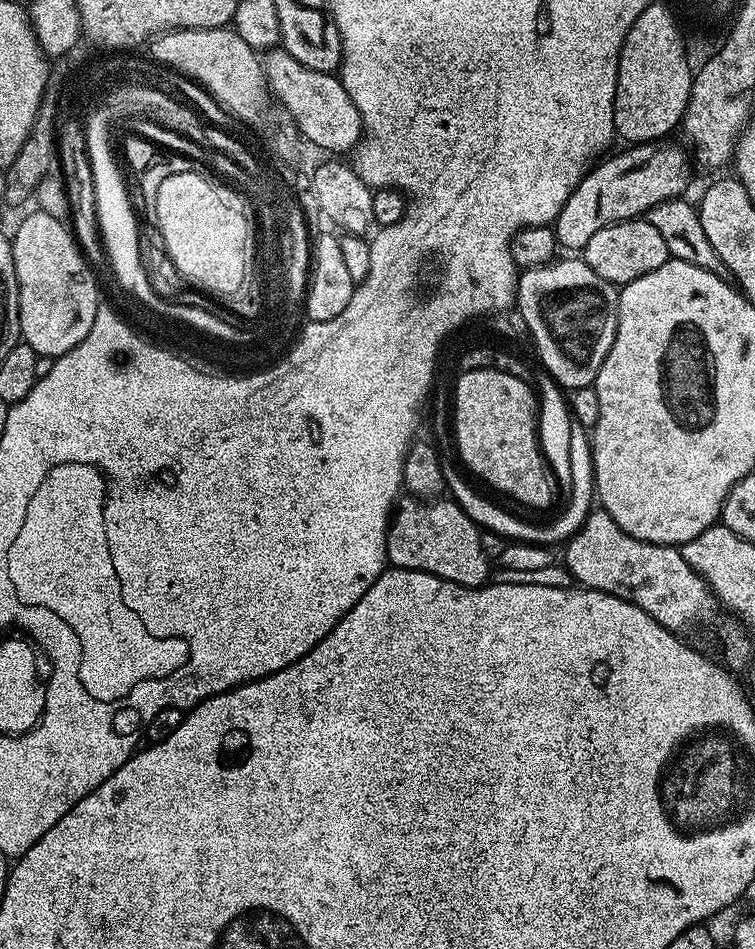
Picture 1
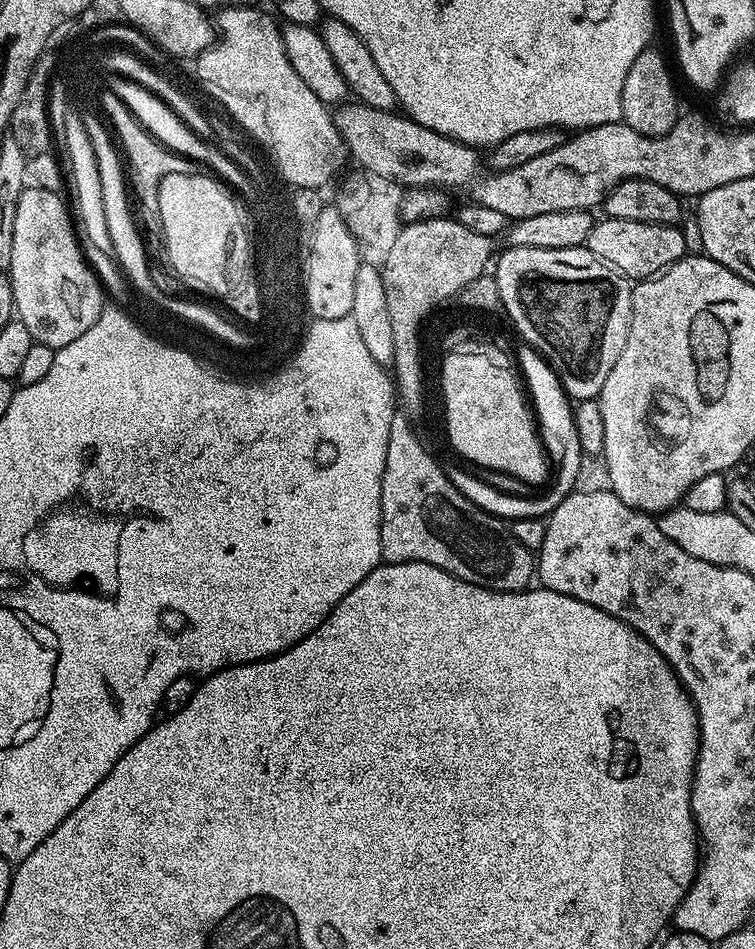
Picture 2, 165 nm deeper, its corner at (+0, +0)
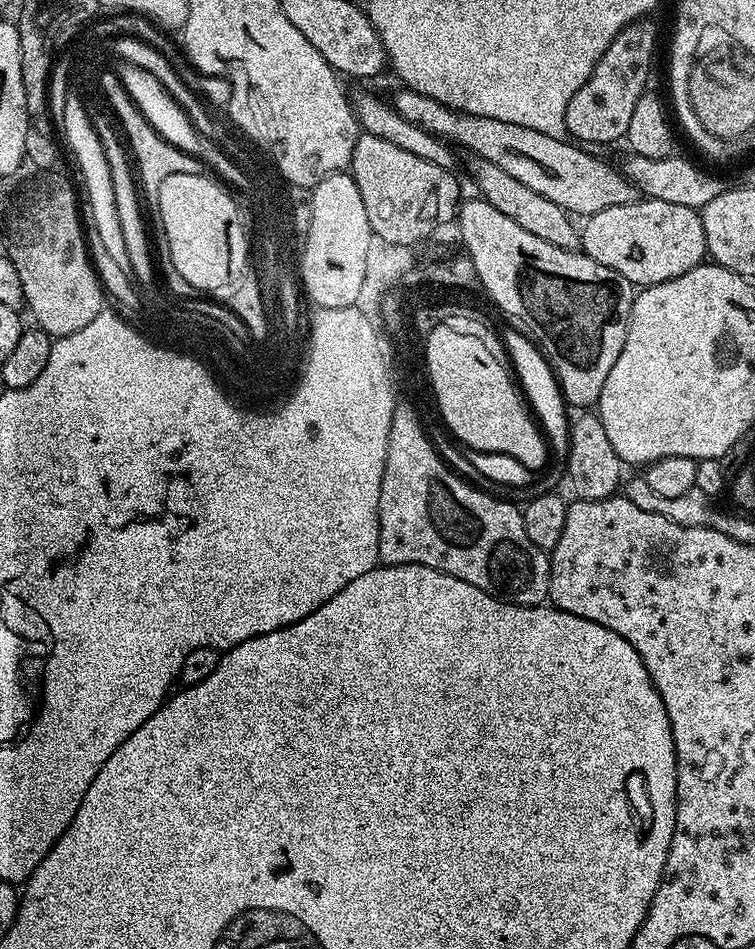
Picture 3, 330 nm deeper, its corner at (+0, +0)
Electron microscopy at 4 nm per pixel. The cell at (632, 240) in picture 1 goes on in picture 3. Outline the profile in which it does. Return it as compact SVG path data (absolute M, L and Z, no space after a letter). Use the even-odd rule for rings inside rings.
M647 198L626 206L610 206L610 210L598 210L598 214L587 217L580 228L580 248L594 262L618 270L634 286L678 278L705 263L708 251L706 230L697 209Z

